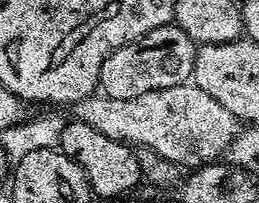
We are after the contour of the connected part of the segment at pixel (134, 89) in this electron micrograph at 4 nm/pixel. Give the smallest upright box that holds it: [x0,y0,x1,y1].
[99,23,197,99]

